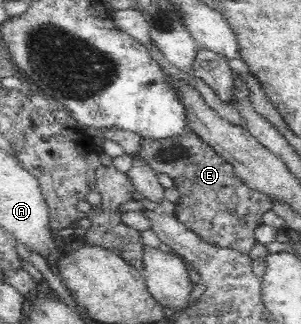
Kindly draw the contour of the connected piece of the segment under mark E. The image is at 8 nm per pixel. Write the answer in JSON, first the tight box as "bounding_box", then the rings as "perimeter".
{"bounding_box":[137,131,272,254],"perimeter":[[[188,131],[157,140],[142,138],[137,155],[156,174],[166,174],[174,180],[174,187],[180,192],[174,216],[180,224],[215,247],[246,254],[251,251],[257,242],[254,231],[262,225],[264,213],[272,210],[272,200],[242,182],[234,174],[233,166],[198,134]]]}

